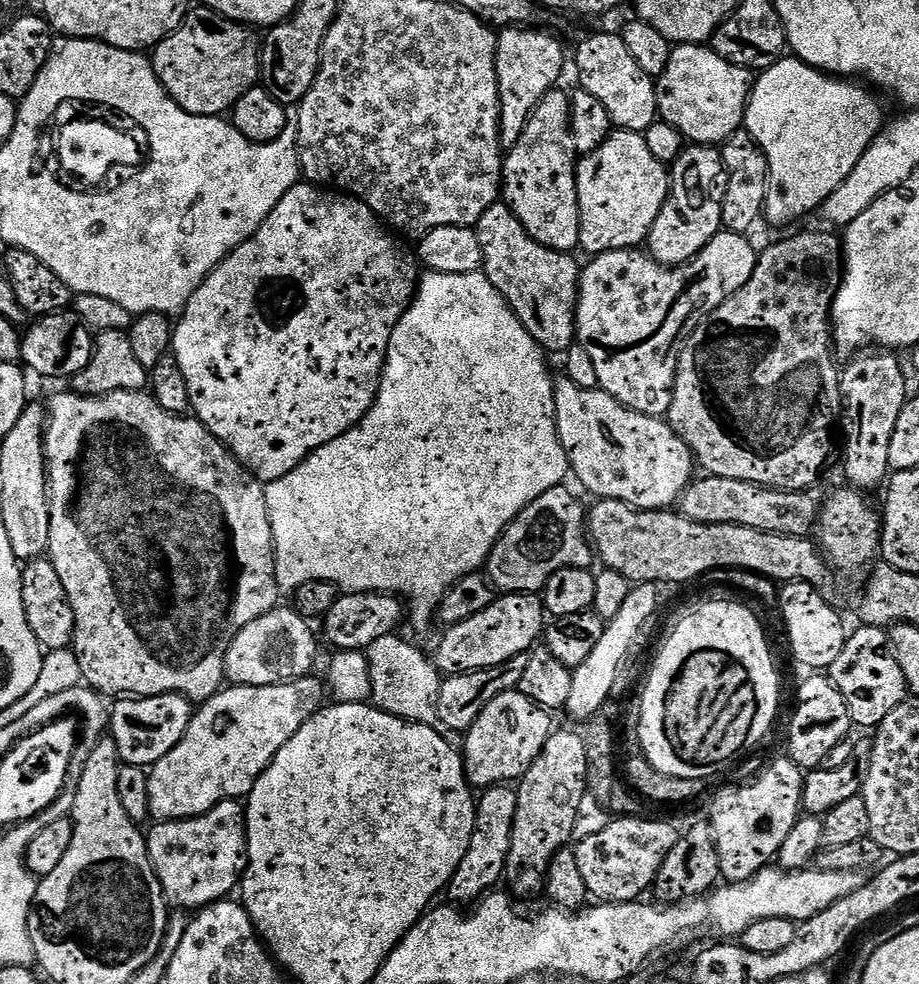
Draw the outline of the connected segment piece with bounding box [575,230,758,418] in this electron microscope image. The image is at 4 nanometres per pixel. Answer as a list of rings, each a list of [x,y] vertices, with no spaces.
[[[722,230],[693,260],[688,260],[676,268],[669,268],[660,264],[658,261],[652,259],[647,251],[633,250],[631,248],[614,250],[613,252],[601,252],[593,255],[589,259],[592,261],[588,265],[586,263],[583,265],[580,273],[580,297],[576,303],[575,343],[580,344],[582,350],[586,350],[586,354],[590,354],[590,359],[594,362],[594,370],[598,374],[599,391],[610,394],[618,402],[622,402],[622,406],[626,406],[638,414],[659,416],[661,418],[667,417],[670,410],[670,402],[672,401],[672,388],[676,384],[678,362],[680,361],[684,344],[694,334],[694,330],[698,330],[698,326],[702,321],[710,314],[714,314],[714,310],[718,310],[718,306],[722,306],[722,302],[726,302],[738,290],[742,290],[742,286],[746,286],[746,282],[750,282],[750,274],[754,274],[758,248],[755,248],[748,239],[747,235],[739,232]]]

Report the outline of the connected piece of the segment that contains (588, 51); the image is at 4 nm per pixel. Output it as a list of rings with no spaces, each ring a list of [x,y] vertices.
[[[596,32],[586,37],[576,48],[576,72],[580,75],[579,87],[594,94],[594,98],[606,106],[606,112],[619,131],[643,133],[656,123],[660,115],[656,80],[634,62],[630,50],[626,50],[623,35]]]

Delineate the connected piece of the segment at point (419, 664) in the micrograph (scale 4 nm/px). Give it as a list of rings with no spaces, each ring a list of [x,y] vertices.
[[[392,633],[383,638],[378,638],[365,649],[365,656],[369,666],[370,674],[370,702],[373,707],[382,710],[394,717],[400,717],[413,724],[422,724],[430,726],[440,736],[446,738],[446,743],[456,752],[463,753],[465,733],[458,730],[450,730],[446,722],[438,718],[438,699],[441,690],[442,674],[437,671],[435,663],[428,659],[412,644],[399,637],[400,635]]]

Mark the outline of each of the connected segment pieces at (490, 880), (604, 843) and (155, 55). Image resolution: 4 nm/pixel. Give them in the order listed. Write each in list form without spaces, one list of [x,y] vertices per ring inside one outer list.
[[[497,786],[483,789],[479,793],[476,800],[474,834],[470,838],[466,858],[462,858],[462,862],[458,862],[458,870],[454,870],[448,883],[446,896],[452,899],[449,901],[460,906],[464,906],[467,900],[479,901],[501,883],[506,858],[510,854],[510,838],[514,830],[514,814],[517,810],[518,798],[515,787]]]
[[[612,820],[605,828],[592,832],[581,844],[575,845],[578,870],[586,882],[586,890],[593,901],[602,904],[630,904],[641,899],[644,891],[651,889],[656,882],[666,854],[674,850],[678,828],[664,820]]]
[[[197,6],[184,17],[178,31],[156,45],[150,59],[162,86],[182,110],[195,116],[223,117],[242,94],[257,87],[261,47],[261,37],[249,25]]]

